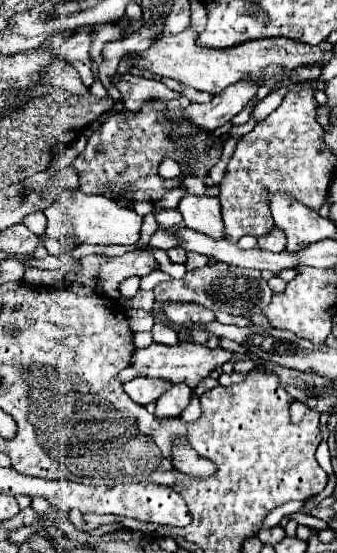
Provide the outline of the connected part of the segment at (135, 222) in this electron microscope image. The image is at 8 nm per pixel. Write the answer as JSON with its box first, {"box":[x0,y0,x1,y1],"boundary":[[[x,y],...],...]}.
{"box":[43,192,143,246],"boundary":[[[71,192],[65,198],[55,200],[49,208],[43,210],[47,218],[45,234],[51,238],[61,238],[65,234],[73,234],[79,244],[99,244],[99,246],[111,246],[111,244],[123,244],[131,246],[139,240],[141,222],[143,218],[135,214],[131,208],[119,208],[115,200],[103,196],[103,194],[85,194],[85,192]]]}

